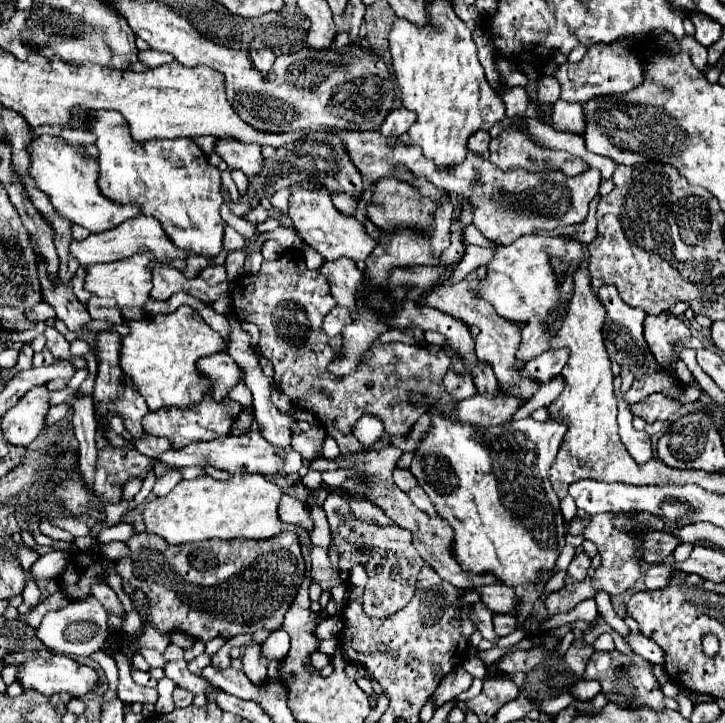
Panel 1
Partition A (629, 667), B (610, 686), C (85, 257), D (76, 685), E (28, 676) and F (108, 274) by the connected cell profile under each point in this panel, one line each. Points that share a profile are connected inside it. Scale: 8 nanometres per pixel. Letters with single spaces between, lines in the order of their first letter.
A B
C
D E
F

